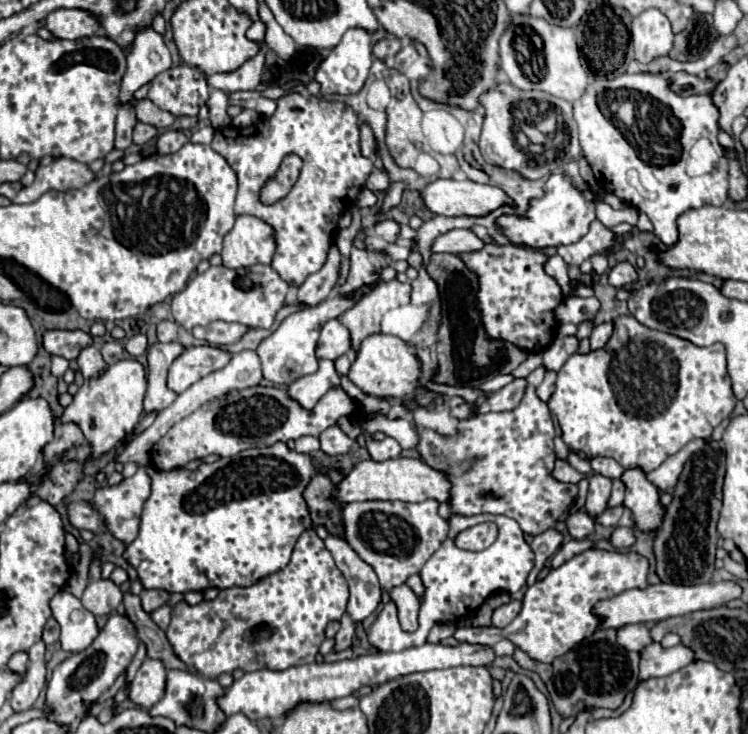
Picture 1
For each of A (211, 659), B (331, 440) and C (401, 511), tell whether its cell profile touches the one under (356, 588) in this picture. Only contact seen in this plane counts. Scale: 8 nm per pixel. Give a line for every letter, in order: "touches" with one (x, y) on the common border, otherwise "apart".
A: touches (340, 571)
B: apart
C: touches (365, 562)

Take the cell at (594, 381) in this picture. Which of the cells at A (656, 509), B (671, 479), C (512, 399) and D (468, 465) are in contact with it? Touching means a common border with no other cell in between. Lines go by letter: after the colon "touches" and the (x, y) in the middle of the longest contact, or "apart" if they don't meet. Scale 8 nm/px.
A: touches (636, 468)
B: touches (675, 453)
C: apart
D: touches (549, 408)

